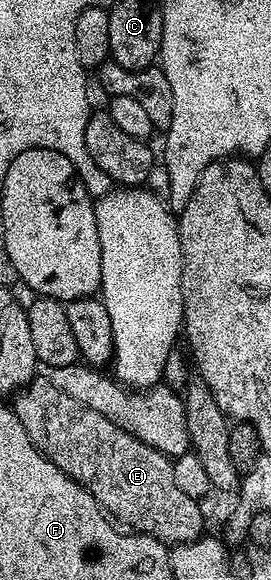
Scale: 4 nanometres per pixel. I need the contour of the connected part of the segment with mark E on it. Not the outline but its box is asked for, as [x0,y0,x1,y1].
[16,376,205,547]

